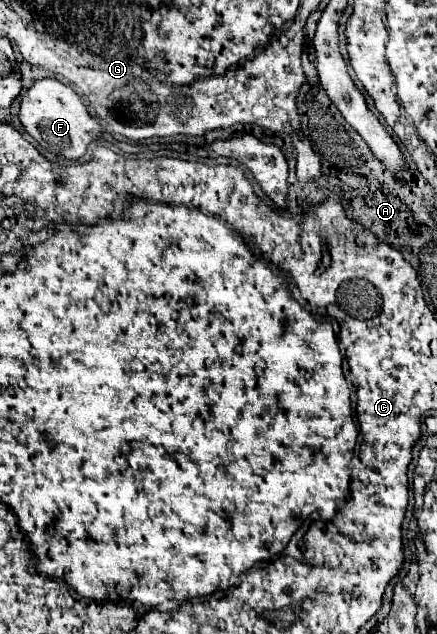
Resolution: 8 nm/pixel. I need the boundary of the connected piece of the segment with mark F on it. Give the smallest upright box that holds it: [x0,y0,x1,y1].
[19,79,101,159]

